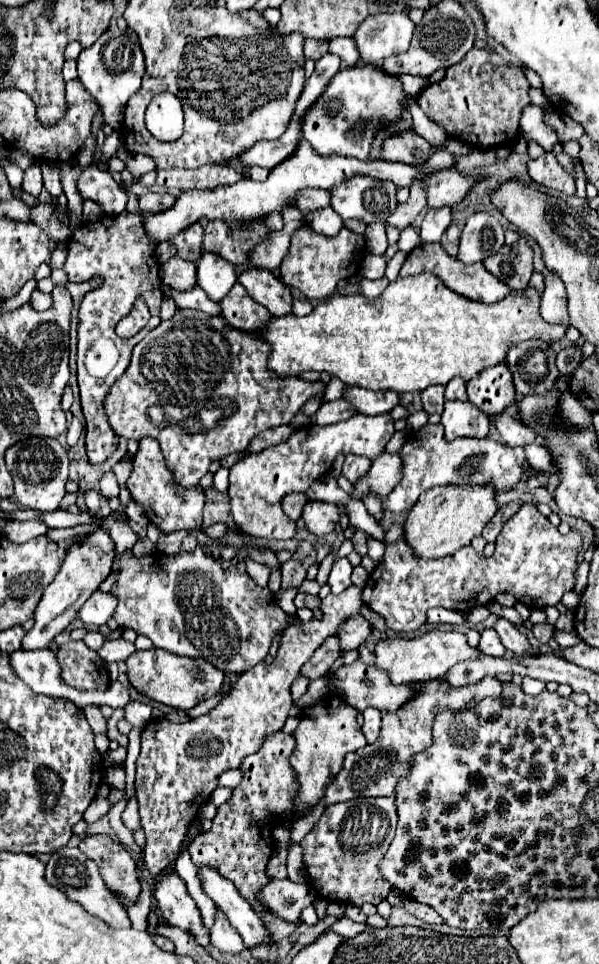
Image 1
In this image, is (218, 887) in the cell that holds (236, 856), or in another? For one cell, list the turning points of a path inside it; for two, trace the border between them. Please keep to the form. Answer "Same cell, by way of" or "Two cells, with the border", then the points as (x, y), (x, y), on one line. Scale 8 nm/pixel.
Two cells, with the border (199, 868), (214, 868), (223, 878), (231, 880), (235, 888), (241, 893), (241, 896), (249, 901), (253, 910), (267, 925), (275, 944)

